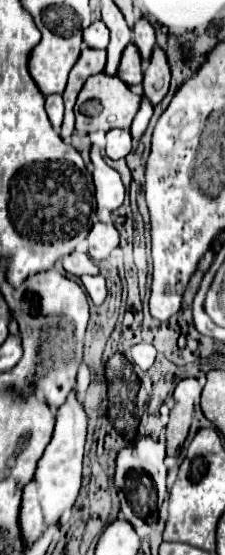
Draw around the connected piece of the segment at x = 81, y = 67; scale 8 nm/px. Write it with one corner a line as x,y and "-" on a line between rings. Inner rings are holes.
85,47
79,55
79,61
75,63
71,75
69,75
69,83
63,91
63,99
65,99
65,119
63,119
63,127
61,127
61,135
67,137
73,133
73,125
75,125
75,117
73,117
73,105
77,101
77,95
83,87
83,83
91,77
101,73
105,67
105,51
99,49
89,49

